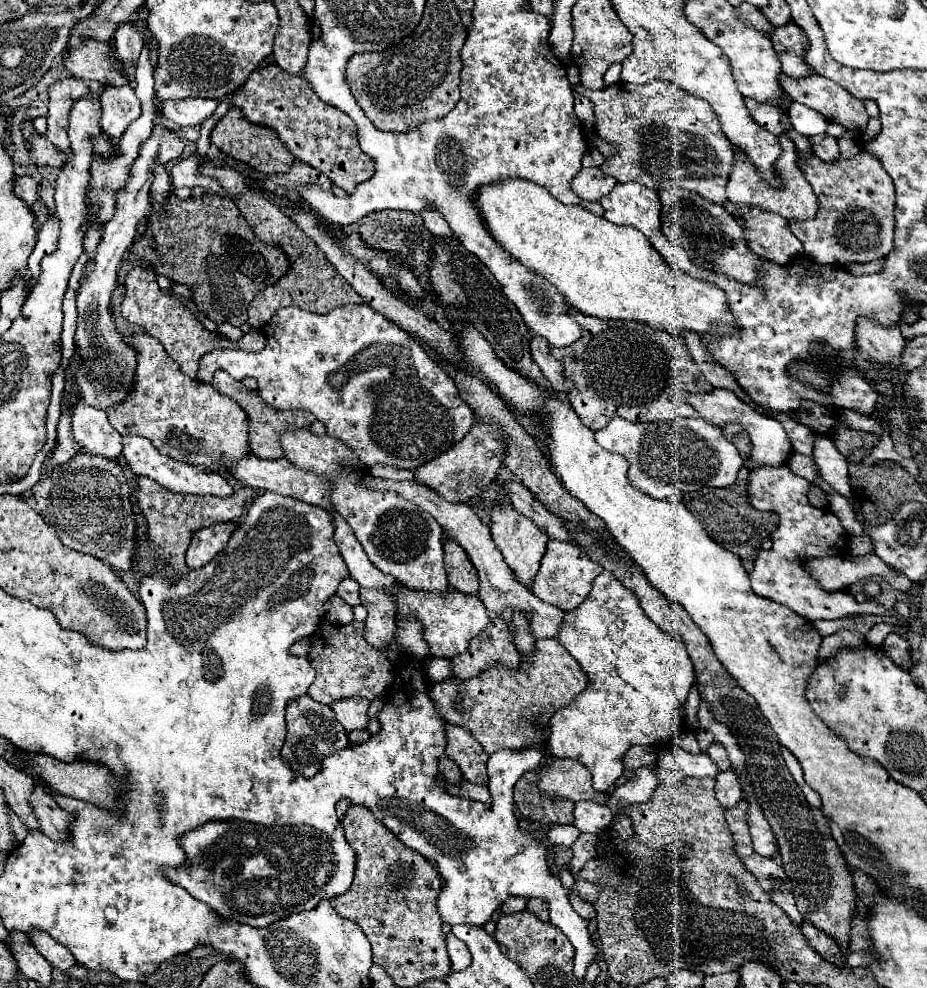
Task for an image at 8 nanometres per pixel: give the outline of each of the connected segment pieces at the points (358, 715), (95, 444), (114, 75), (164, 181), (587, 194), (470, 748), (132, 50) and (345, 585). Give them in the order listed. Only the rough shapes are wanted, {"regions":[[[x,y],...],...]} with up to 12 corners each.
{"regions":[[[345,698],[331,708],[347,732],[367,728],[369,700]],[[73,402],[71,432],[79,454],[109,460],[123,450],[105,410]],[[83,38],[61,62],[83,80],[127,84],[119,62],[97,40]],[[165,168],[155,170],[151,186],[151,204],[161,204],[171,182]],[[581,168],[571,190],[585,202],[599,202],[617,180],[599,168]],[[447,724],[445,754],[473,784],[487,782],[489,754],[469,730]],[[123,22],[115,32],[123,76],[135,84],[143,38]],[[353,578],[339,584],[337,594],[349,604],[357,606],[359,584]]]}

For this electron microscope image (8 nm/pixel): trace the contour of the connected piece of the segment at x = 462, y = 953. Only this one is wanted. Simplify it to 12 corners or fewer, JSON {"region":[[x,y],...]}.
{"region":[[447,936],[453,970],[471,964],[469,948],[459,938]]}

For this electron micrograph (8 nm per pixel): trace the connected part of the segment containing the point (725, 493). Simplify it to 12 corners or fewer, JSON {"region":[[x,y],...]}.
{"region":[[749,468],[733,486],[687,492],[707,534],[747,572],[779,524],[749,502]]}

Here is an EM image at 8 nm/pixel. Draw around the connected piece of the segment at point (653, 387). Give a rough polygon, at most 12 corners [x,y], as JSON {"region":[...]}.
{"region":[[573,308],[551,348],[591,430],[697,418],[713,386],[687,346],[637,320]]}

